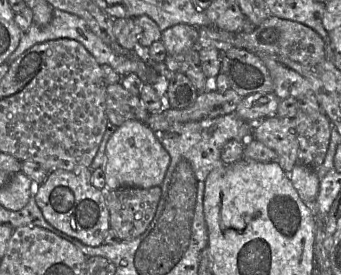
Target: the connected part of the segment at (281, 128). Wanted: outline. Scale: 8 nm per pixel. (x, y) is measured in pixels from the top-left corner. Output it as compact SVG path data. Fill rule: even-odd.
M266 117L253 125L252 136L277 153L279 165L289 175L297 164L299 149L294 120Z

